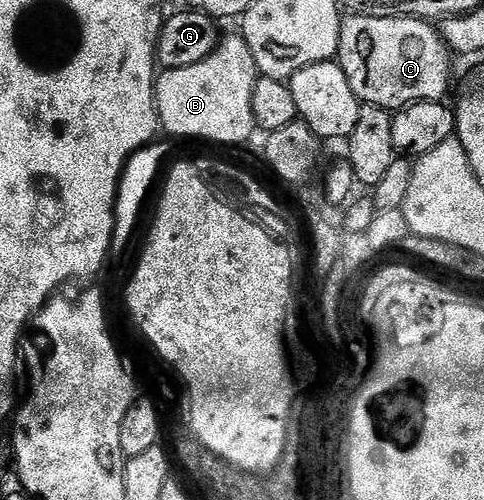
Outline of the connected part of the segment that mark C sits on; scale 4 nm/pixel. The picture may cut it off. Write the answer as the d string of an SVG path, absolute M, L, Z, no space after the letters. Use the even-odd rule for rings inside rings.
M415 16L343 17L338 63L361 104L399 110L423 100L445 99L452 80L453 53L431 23Z

